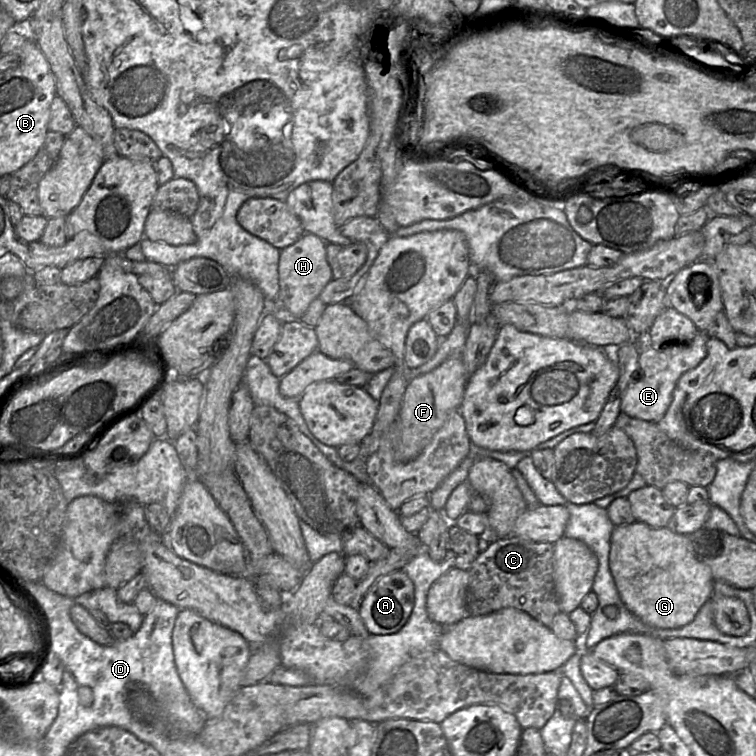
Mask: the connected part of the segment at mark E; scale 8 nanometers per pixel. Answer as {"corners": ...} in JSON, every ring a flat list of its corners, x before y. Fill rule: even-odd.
{"corners":[[699,331,690,344,676,345,671,348,665,347,655,350,652,346,641,350,638,368,631,377,620,410,626,415,645,421,658,423,669,408,673,391,681,375,696,367,706,356,706,343,709,336,705,331]]}

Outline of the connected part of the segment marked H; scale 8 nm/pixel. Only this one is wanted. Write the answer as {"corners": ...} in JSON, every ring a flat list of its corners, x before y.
{"corners":[[304,233,296,242,281,249,278,300,291,318,300,319,310,303,317,299,323,288,333,279,332,269,327,260,327,243,319,236]]}

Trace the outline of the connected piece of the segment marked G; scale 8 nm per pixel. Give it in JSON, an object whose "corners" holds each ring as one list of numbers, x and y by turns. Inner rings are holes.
{"corners":[[640,521,615,526,610,541,609,567,623,604,653,627,674,629,689,624,713,595,711,569,696,556,690,536,678,534,667,527,653,528]]}

